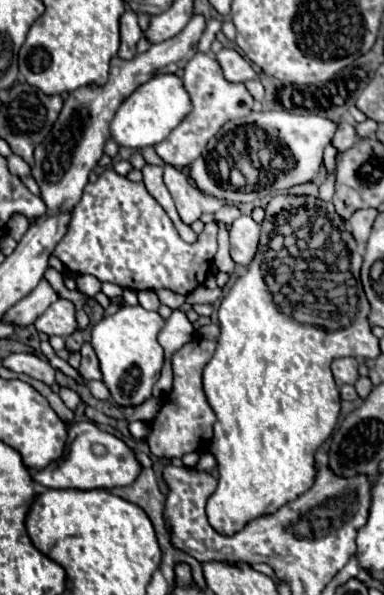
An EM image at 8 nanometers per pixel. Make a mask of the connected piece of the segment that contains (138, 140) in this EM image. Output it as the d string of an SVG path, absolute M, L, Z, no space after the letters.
M161 73L151 77L147 83L137 87L119 107L113 123L111 135L113 139L131 149L143 149L161 143L189 113L191 113L191 97L183 85L183 81L173 73Z

